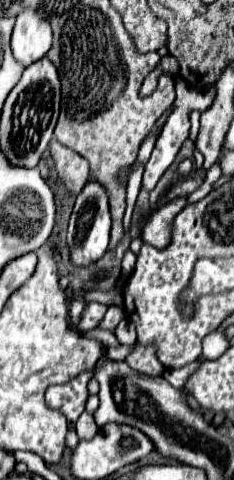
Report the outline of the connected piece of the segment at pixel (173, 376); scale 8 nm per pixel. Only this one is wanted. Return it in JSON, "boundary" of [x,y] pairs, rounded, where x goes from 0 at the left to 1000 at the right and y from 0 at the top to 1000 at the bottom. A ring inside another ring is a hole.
{"boundary":[[[846,748],[769,769],[709,769],[709,779],[701,771],[692,785],[748,808],[778,810],[799,788],[855,765],[863,754],[868,748]]]}

